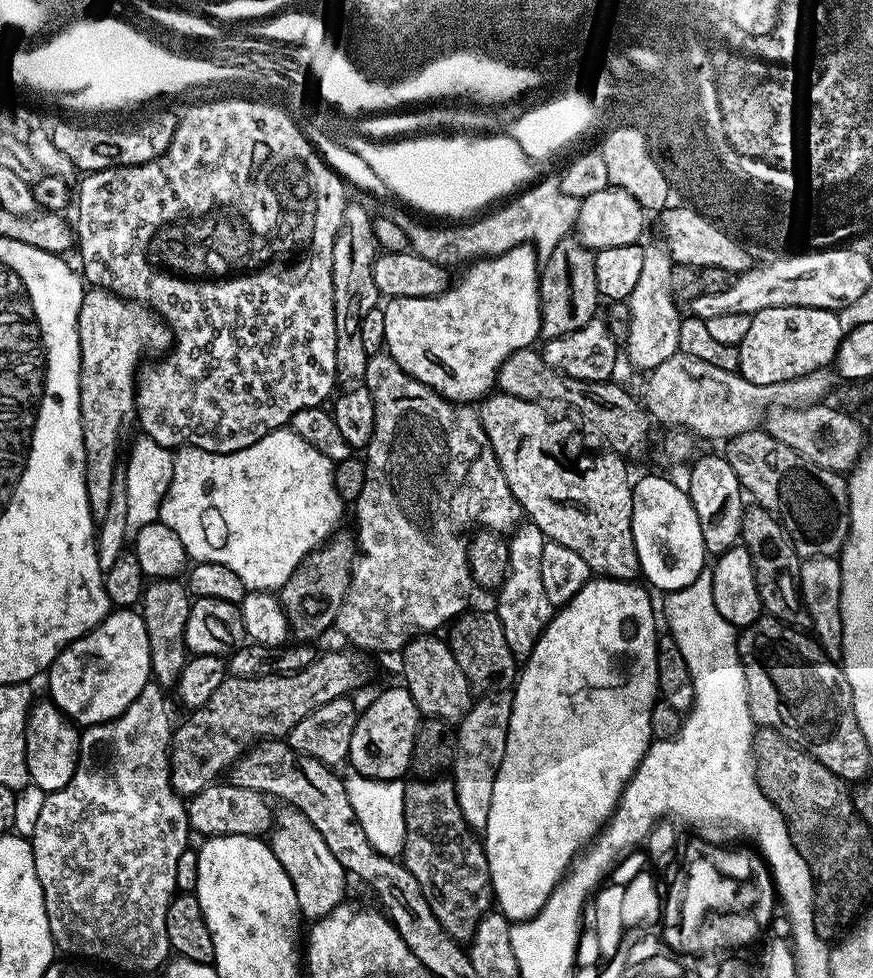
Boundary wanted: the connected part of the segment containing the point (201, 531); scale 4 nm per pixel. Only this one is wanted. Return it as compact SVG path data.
M285 426L266 434L260 441L254 442L252 446L246 446L245 449L238 450L236 453L208 453L192 447L179 449L173 458L173 478L170 479L169 490L160 503L158 520L159 523L170 526L170 530L174 530L174 534L178 534L189 561L218 562L218 566L226 566L227 569L234 570L234 574L238 574L238 578L242 578L245 589L266 592L283 588L285 582L290 578L290 574L294 574L294 570L302 563L304 557L315 552L341 527L340 515L343 514L344 508L346 508L345 501L336 495L332 460L292 431L291 427Z

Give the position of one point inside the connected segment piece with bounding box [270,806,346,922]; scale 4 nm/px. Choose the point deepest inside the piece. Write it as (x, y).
(318, 878)

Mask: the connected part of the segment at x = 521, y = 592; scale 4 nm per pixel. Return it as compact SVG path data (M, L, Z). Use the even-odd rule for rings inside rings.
M531 522L521 523L506 540L508 570L504 573L504 583L498 589L500 601L494 608L494 615L502 622L506 634L506 646L510 646L512 657L518 662L528 659L538 638L544 633L544 627L552 621L554 615L554 606L550 598L546 598L540 573L545 543L546 537L542 534L542 530L538 530L538 526Z

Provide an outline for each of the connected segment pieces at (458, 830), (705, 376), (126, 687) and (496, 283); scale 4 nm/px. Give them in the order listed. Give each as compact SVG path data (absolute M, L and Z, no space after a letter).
M416 778L413 781L406 787L406 842L402 862L406 870L414 874L418 886L422 886L434 918L442 922L455 940L471 941L478 922L494 904L483 843L463 820L451 779Z
M677 354L647 373L642 403L655 423L657 420L660 424L669 424L672 430L683 430L704 440L727 442L738 434L759 429L770 406L805 408L821 403L832 388L831 375L828 368L819 368L793 380L758 386L746 382L739 371L718 370L718 366L702 362L702 358Z
M115 609L96 628L68 644L49 668L49 699L73 723L92 727L115 720L151 681L149 634L135 609Z
M519 244L514 246L514 250L506 250L506 254L501 256L490 256L482 260L469 263L463 269L464 277L460 281L453 283L447 292L443 292L440 296L431 296L430 298L398 298L397 300L388 300L383 305L384 321L386 322L386 334L384 335L384 348L394 358L394 362L398 362L398 366L402 366L402 370L406 370L406 374L410 374L410 378L414 378L418 382L422 382L426 386L430 386L439 396L444 396L451 400L453 404L471 405L473 402L479 402L489 395L496 388L496 375L502 366L502 362L506 362L506 358L510 358L510 354L514 354L523 348L530 348L541 339L540 334L540 268L538 267L538 257L536 249L531 244Z

